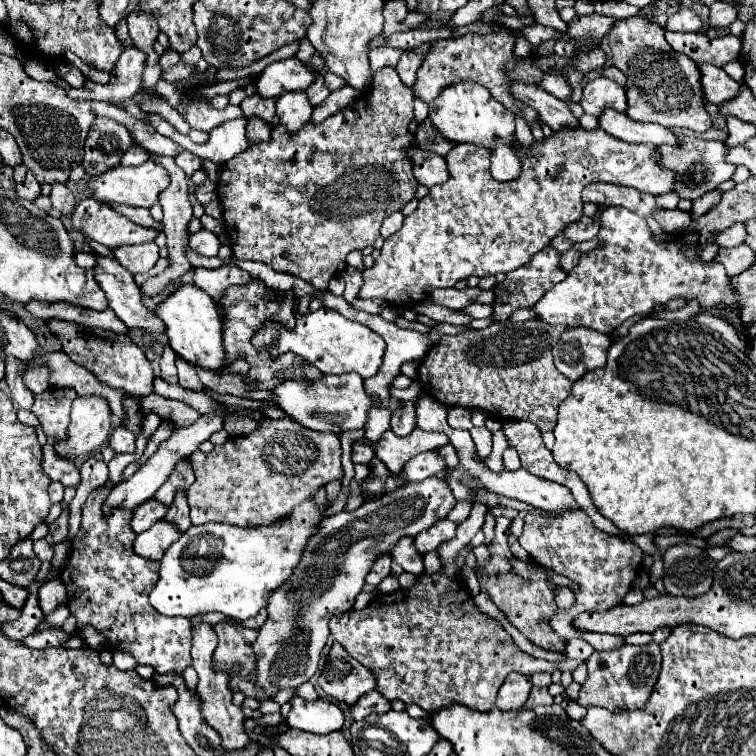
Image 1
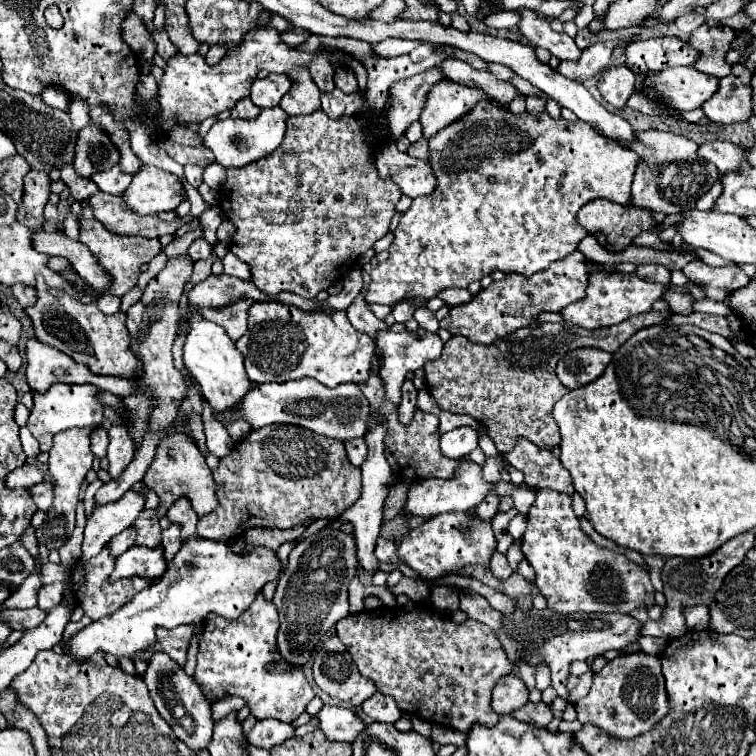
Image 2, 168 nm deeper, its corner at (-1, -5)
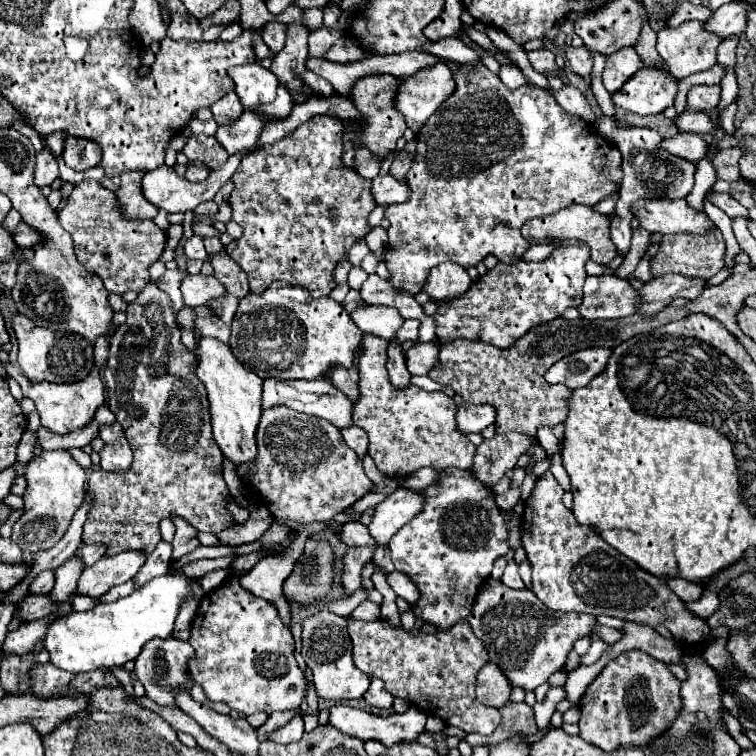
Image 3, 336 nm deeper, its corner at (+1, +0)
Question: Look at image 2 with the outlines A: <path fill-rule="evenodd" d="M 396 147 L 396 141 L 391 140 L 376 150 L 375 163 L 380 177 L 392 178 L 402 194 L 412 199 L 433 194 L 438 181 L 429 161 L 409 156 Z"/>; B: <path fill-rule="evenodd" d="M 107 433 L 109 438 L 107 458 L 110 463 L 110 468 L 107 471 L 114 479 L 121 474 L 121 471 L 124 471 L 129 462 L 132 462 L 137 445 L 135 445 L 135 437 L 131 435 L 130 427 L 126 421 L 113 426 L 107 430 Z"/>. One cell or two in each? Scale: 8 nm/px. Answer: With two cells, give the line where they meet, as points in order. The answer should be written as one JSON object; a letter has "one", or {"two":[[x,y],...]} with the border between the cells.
{"A":"one","B":"one"}

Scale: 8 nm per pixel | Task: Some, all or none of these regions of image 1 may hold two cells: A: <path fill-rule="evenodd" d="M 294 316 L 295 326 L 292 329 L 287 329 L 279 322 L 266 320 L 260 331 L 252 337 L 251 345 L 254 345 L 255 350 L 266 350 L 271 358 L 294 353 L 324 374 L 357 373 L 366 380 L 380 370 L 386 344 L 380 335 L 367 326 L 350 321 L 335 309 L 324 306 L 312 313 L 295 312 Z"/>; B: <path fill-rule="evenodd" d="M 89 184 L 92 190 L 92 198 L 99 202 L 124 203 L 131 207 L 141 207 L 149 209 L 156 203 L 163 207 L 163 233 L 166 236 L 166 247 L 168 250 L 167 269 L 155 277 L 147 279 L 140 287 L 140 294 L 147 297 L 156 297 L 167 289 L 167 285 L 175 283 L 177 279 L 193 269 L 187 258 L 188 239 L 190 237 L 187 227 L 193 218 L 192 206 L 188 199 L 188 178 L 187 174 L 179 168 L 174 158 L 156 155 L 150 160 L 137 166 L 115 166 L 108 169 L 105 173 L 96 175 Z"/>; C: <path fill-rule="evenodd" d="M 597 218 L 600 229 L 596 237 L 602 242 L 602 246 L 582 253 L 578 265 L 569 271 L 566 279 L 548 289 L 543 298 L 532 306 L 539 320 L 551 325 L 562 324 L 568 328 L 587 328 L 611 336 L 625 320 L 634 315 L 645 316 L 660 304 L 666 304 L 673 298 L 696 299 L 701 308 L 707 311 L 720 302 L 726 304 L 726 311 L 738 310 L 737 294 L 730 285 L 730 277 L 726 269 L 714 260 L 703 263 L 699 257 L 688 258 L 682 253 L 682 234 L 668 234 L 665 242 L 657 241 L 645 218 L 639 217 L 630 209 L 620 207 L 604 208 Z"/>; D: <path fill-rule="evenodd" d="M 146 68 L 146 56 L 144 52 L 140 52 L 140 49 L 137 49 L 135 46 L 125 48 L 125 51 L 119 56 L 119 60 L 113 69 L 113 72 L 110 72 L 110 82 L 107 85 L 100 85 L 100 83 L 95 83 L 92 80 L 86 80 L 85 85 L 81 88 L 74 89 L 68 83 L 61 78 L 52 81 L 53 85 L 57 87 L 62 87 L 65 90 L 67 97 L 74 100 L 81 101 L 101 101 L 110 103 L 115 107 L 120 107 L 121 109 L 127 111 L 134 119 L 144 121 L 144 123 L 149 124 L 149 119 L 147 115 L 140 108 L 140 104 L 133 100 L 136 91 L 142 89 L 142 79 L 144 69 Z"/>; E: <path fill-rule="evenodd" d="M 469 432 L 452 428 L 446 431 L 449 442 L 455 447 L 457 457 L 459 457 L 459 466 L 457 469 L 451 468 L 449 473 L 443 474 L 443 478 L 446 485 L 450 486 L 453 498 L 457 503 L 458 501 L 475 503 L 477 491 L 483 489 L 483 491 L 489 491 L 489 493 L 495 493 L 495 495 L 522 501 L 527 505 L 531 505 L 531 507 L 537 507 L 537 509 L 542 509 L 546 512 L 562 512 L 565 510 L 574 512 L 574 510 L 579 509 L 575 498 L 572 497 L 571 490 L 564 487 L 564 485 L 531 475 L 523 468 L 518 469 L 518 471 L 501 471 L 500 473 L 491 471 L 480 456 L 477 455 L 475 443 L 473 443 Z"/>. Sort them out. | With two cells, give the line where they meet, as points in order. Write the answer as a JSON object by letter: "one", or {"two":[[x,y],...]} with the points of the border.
{"A":"one","B":{"two":[[151,160],[160,164],[169,175],[169,183],[159,194],[159,201]]},"C":"one","D":"one","E":"one"}

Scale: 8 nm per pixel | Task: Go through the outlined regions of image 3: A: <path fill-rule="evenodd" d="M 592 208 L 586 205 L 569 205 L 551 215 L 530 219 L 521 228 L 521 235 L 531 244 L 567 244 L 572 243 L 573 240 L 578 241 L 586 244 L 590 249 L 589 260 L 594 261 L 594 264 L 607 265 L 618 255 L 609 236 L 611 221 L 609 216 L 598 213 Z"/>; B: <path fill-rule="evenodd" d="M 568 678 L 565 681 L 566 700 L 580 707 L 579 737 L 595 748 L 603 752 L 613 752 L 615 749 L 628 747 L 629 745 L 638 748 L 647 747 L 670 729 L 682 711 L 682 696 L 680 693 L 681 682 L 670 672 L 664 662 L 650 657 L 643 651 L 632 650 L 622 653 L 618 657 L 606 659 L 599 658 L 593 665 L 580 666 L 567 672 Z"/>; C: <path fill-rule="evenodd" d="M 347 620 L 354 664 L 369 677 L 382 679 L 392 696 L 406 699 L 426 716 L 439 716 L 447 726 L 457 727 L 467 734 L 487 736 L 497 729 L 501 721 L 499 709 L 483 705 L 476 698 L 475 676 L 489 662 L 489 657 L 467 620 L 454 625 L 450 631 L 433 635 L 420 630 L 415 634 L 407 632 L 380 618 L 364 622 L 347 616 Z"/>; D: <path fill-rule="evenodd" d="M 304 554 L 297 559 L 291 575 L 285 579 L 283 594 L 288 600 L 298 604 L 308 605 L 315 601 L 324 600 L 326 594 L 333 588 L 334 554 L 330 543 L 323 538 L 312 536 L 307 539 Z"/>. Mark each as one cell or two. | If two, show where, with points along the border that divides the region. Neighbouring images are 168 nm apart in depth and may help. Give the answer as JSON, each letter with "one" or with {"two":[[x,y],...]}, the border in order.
{"A":"one","B":{"two":[[608,661],[585,688],[577,704]]},"C":"one","D":"one"}

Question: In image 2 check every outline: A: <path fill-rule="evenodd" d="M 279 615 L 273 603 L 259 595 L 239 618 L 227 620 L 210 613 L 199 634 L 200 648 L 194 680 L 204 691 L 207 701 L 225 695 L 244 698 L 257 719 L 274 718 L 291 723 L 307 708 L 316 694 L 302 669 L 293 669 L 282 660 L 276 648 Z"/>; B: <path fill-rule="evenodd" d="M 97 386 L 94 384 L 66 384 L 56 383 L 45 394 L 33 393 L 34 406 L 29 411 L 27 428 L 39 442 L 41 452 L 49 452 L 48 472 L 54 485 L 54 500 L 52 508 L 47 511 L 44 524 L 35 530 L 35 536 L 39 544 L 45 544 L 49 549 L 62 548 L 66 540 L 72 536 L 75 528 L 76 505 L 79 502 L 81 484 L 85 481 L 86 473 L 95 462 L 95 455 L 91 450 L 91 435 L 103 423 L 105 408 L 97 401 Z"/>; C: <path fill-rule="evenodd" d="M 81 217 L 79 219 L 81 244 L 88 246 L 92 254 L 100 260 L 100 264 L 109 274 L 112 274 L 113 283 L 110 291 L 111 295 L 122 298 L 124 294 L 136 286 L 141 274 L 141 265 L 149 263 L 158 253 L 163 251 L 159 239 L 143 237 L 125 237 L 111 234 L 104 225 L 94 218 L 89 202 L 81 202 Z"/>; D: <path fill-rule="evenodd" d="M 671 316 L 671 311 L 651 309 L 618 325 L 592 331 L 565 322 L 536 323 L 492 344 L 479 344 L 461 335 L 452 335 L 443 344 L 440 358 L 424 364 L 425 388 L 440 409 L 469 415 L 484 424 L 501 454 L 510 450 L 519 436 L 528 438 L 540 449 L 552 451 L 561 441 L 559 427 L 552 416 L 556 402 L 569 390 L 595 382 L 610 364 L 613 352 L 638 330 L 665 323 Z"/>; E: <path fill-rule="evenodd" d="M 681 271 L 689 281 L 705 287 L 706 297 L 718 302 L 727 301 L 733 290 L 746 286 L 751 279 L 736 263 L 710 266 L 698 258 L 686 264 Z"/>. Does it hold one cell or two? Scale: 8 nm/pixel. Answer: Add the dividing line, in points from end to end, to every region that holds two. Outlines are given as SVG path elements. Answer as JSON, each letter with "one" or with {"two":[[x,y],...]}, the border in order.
{"A":"one","B":{"two":[[99,425],[72,426],[63,429],[52,438],[52,445],[49,451]]},"C":"one","D":{"two":[[612,353],[590,346],[570,349],[556,363],[554,369],[554,374],[569,389]]},"E":"one"}

